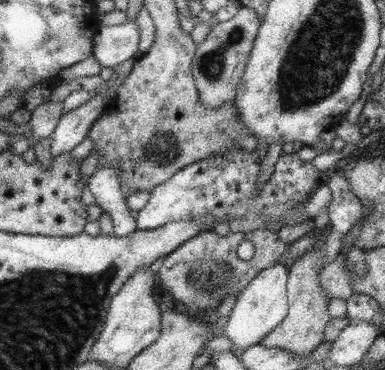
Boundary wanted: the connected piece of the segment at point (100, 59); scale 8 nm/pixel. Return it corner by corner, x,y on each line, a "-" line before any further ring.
135,21
100,27
92,38
92,56
101,67
114,69
137,53
139,31

